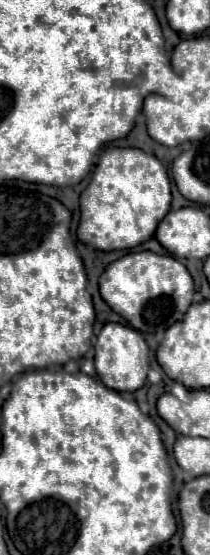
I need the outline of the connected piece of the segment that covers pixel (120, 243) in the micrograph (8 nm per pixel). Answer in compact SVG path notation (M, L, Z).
M105 148L89 186L81 192L77 238L97 250L127 250L147 242L171 206L171 184L165 166L139 148Z

